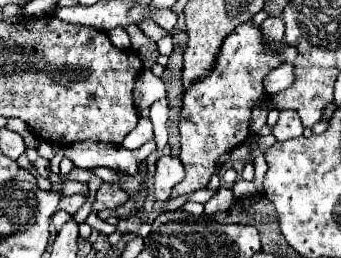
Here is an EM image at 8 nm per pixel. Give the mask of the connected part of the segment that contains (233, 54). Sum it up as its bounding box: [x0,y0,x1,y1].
[171,21,283,197]

